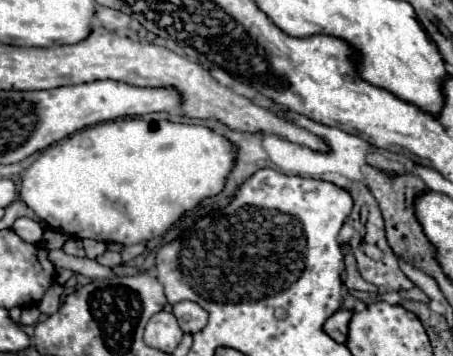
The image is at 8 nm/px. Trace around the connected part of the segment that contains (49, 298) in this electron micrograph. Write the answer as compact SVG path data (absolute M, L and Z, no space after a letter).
M53 283L47 293L43 295L43 299L39 301L39 311L45 313L45 315L51 315L55 313L55 309L59 309L59 303L61 303L61 295L63 295L63 287L59 283Z

